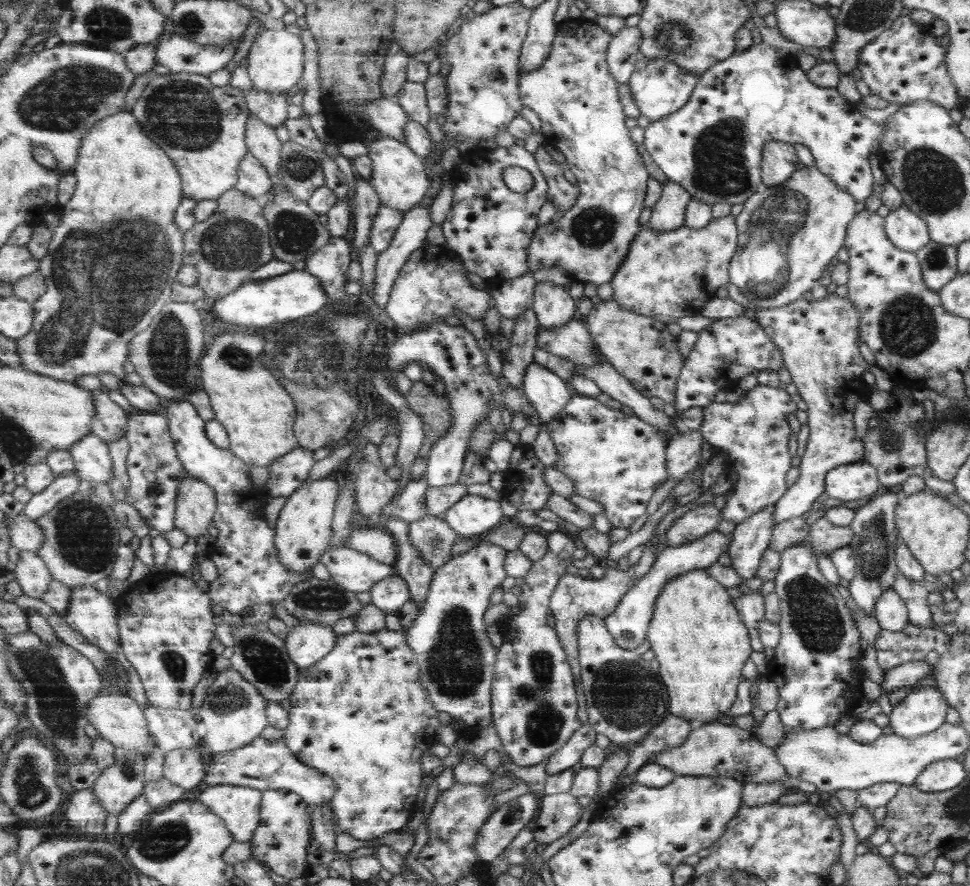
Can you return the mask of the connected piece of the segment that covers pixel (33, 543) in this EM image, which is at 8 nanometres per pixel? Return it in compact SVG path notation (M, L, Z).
M26 512L10 515L10 531L14 546L20 551L39 552L46 544L46 531L37 522L30 520Z

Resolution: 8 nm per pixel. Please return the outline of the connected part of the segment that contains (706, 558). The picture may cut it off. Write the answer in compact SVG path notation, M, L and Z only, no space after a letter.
M712 530L712 532L708 532L708 535L702 536L698 540L692 540L690 544L668 546L662 549L658 553L654 568L628 591L628 594L622 599L617 612L606 617L608 628L616 635L618 643L627 649L636 650L636 648L640 648L648 640L648 632L652 628L651 622L654 620L657 610L658 598L662 596L665 586L668 586L674 578L680 578L680 576L684 576L684 574L692 572L692 570L703 570L716 563L720 554L728 554L730 541L732 541L732 536L722 534L718 530Z

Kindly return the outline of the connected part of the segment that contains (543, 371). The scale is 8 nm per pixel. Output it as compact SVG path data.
M536 362L529 367L524 385L527 398L540 414L544 428L558 420L576 396L568 381Z

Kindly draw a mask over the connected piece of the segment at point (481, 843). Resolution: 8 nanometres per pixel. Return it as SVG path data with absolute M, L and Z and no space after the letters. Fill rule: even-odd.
M526 793L502 805L481 829L477 843L480 859L488 865L498 860L500 854L504 854L518 838L522 828L536 819L536 814L538 798L533 793Z

